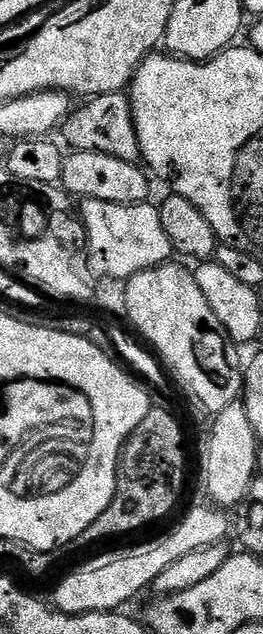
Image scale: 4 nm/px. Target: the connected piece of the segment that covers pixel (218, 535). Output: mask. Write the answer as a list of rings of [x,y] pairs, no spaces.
[[[215,505],[196,507],[184,515],[184,520],[173,531],[157,537],[153,543],[132,551],[129,555],[108,555],[105,559],[96,559],[77,571],[72,571],[53,593],[51,602],[55,610],[67,615],[85,615],[99,611],[119,612],[135,595],[140,595],[144,590],[151,588],[156,578],[178,561],[178,557],[186,557],[186,553],[194,553],[194,549],[206,549],[215,543],[227,540],[230,535],[230,519],[223,510]]]

